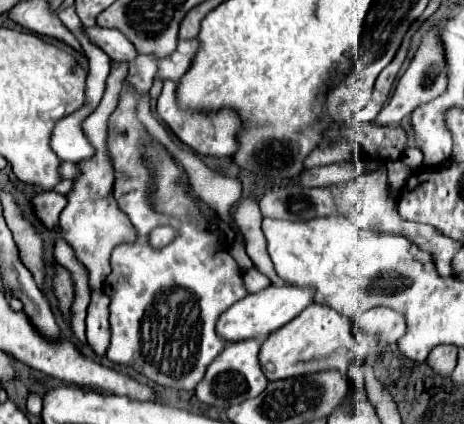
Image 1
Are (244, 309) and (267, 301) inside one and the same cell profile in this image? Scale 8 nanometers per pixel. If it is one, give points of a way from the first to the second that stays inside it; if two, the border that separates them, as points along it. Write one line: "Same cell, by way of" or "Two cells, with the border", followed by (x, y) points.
Same cell, by way of (248, 302)

